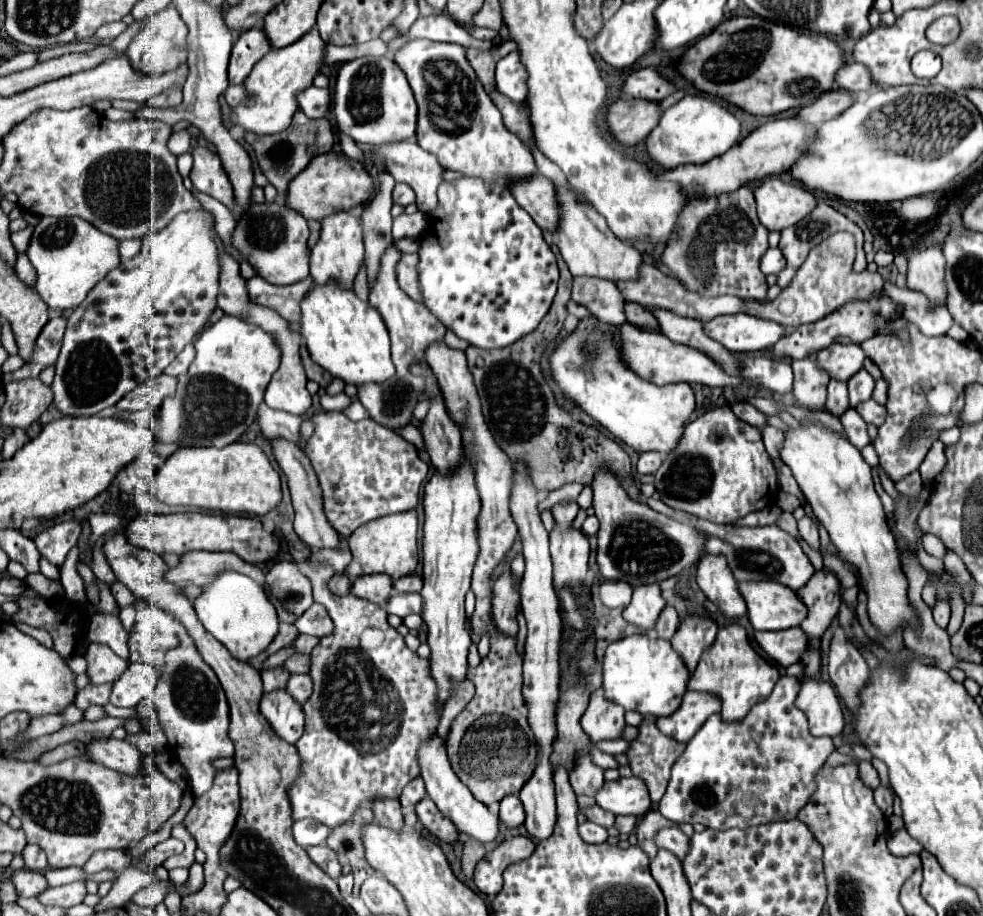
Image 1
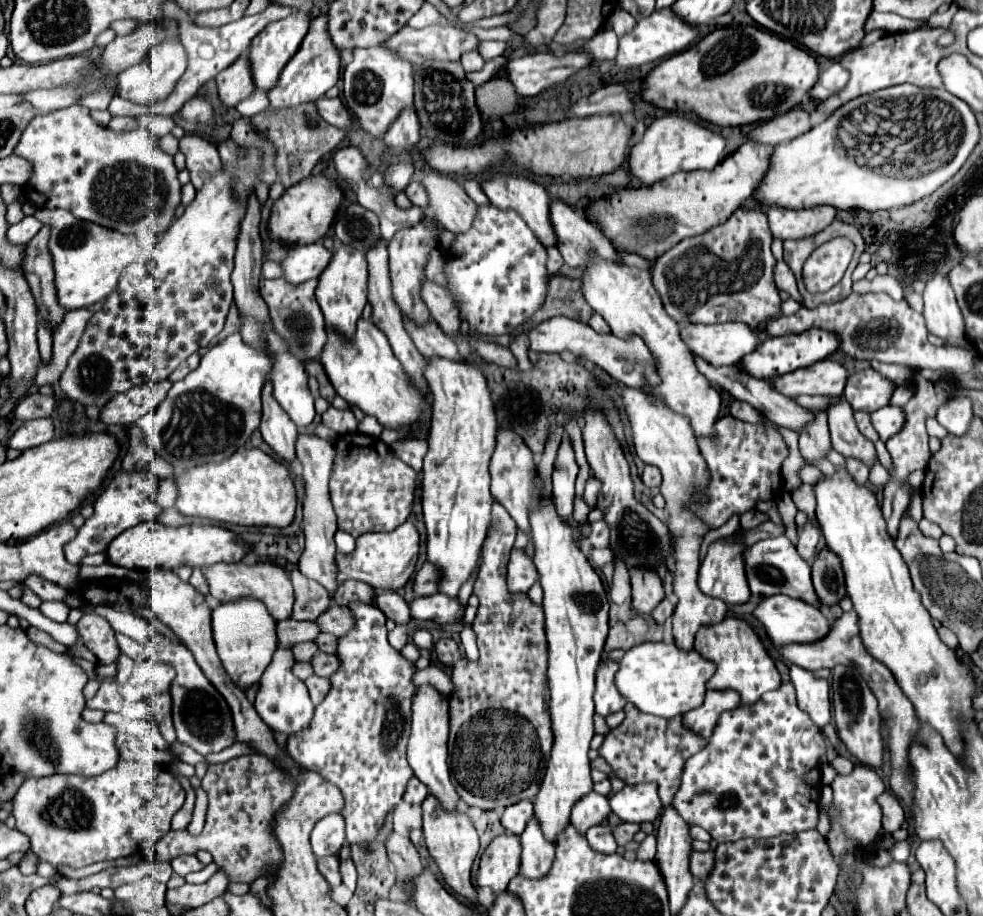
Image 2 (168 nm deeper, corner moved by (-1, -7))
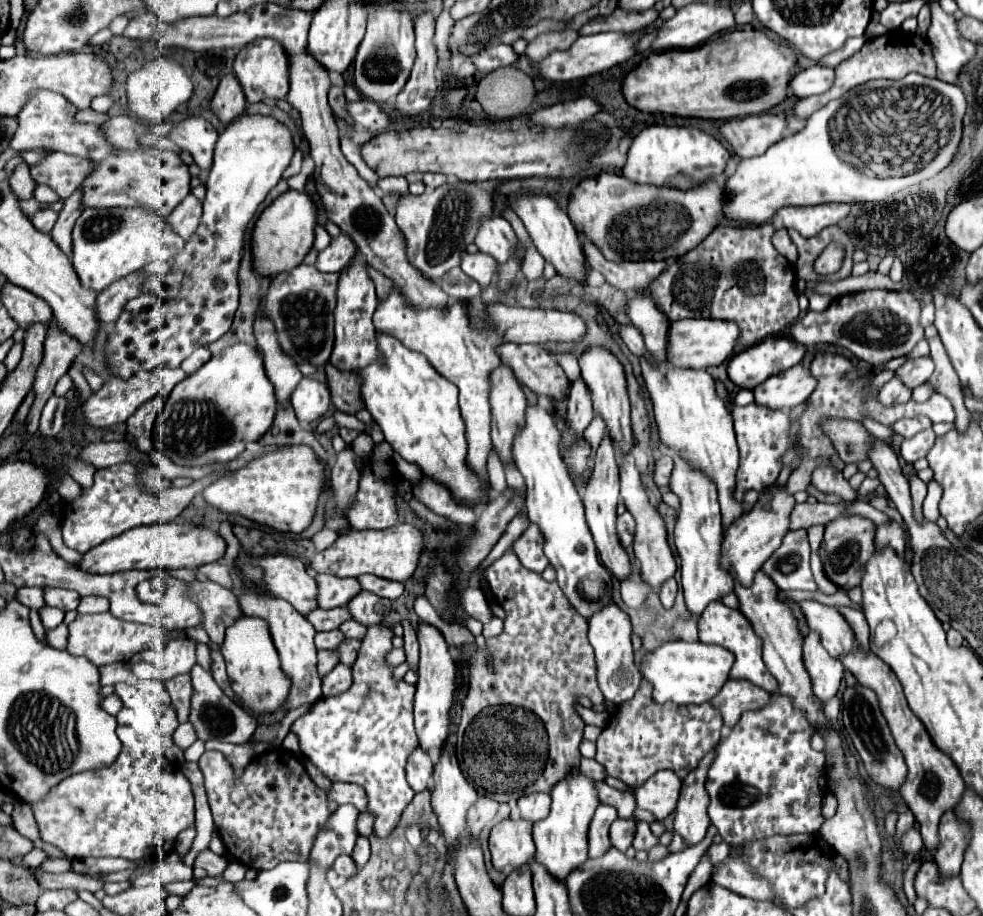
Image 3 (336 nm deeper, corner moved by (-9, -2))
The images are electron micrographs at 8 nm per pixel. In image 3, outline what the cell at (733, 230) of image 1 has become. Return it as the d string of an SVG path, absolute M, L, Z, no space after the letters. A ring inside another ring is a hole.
M763 223L759 227L715 227L713 233L701 241L689 255L683 255L679 263L669 265L653 283L651 297L661 313L669 317L669 321L677 321L683 317L695 319L723 319L733 321L739 327L739 347L753 347L761 339L769 335L777 335L791 327L799 319L797 305L797 289L795 289L795 273L791 263L777 253L771 243L773 225Z

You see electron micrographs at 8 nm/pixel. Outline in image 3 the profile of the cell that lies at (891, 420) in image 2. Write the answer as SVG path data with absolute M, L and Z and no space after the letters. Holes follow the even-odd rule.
M913 417L913 419L901 419L901 421L897 421L897 423L893 425L893 429L895 429L895 433L903 435L905 439L909 439L909 437L917 435L919 431L929 429L931 425L933 425L933 423L929 421L929 417Z

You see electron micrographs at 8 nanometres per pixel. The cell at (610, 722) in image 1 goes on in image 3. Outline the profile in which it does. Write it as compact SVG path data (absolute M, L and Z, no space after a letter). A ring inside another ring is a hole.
M615 603L605 605L589 619L589 643L595 649L595 657L597 657L599 687L605 699L613 701L615 705L619 705L619 701L627 701L629 697L633 697L641 681L641 673L633 661L631 633L633 633L633 625L629 615L623 609L619 609Z

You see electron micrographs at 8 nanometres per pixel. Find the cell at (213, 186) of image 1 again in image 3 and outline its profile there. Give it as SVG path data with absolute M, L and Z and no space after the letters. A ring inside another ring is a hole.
M187 117L175 123L167 137L183 151L189 151L201 171L207 171L211 167L217 131L209 121L205 121L203 117Z

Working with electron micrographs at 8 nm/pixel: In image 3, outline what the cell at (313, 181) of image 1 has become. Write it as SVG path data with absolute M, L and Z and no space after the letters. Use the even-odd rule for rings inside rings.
M285 191L277 197L257 219L251 233L251 257L253 269L261 277L275 277L277 273L291 271L303 263L303 257L313 247L313 227L317 221L317 209L305 191Z

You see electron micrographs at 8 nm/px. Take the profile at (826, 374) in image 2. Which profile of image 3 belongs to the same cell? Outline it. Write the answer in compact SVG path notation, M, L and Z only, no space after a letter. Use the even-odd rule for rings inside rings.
M795 365L757 385L753 389L753 403L769 409L789 411L791 407L803 403L809 397L809 393L813 393L813 389L815 379L809 377L809 371L803 365Z

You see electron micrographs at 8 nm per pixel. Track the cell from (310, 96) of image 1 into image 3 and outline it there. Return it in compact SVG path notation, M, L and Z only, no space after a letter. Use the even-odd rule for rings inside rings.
M363 99L363 101L355 101L355 103L349 103L347 105L351 117L355 123L359 123L361 127L369 129L371 133L377 133L377 131L383 131L391 125L391 119L389 115L383 111L381 105L377 105L375 101L369 101L369 99Z

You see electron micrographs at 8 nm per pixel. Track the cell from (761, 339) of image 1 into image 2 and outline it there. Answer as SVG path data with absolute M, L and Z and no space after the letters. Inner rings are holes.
M687 324L681 328L681 338L695 354L701 354L713 366L739 364L747 354L757 350L761 338L757 330L741 324Z

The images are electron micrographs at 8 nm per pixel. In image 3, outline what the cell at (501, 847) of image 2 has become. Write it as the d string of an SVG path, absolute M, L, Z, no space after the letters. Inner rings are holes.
M505 819L491 829L489 851L495 869L511 873L523 863L529 863L535 853L531 825L525 819Z

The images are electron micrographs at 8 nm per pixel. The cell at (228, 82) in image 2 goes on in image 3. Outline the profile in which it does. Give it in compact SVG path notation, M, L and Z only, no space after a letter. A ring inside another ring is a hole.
M233 73L225 75L211 99L211 111L221 123L231 123L235 117L243 115L245 111L245 97L241 85L233 77Z

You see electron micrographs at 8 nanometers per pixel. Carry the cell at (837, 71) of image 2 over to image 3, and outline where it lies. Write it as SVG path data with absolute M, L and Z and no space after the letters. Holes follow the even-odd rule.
M807 67L791 75L789 79L789 97L809 97L809 95L821 95L829 89L833 83L833 69L831 67Z

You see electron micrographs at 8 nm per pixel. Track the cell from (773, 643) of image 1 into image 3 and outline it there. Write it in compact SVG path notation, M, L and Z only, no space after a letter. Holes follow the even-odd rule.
M857 647L851 653L843 655L841 663L847 671L851 671L857 677L857 681L863 687L873 689L875 695L877 695L879 709L881 709L883 717L887 719L887 723L891 727L891 733L895 737L895 743L901 749L901 753L905 757L905 763L909 767L907 781L905 781L905 785L901 787L899 793L901 793L901 797L905 799L905 803L909 805L909 809L913 811L915 819L921 825L921 835L923 835L925 849L929 853L933 853L939 845L939 833L937 833L939 819L947 809L955 807L957 801L961 801L961 797L965 793L965 783L961 781L961 775L957 773L957 767L953 765L953 761L945 753L937 751L933 741L929 741L929 735L925 733L925 727L921 725L921 721L913 715L913 711L907 705L907 699L905 699L897 675L891 671L891 667L887 663L883 663L873 653L865 655Z

